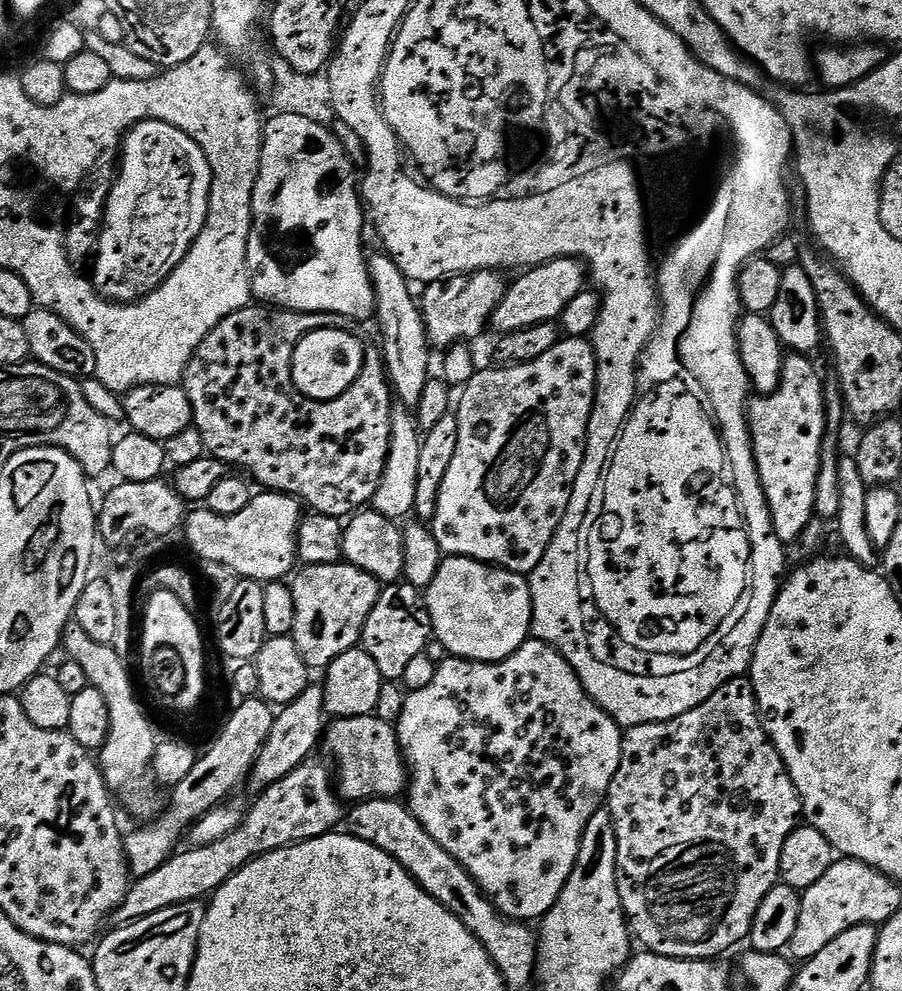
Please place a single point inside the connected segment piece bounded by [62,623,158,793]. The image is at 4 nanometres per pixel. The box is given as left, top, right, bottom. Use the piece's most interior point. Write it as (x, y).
(126, 758)

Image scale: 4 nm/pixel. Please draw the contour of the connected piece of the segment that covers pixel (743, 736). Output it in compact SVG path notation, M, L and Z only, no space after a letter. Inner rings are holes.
M741 678L730 681L726 686L722 686L710 698L706 698L706 702L702 702L702 706L694 706L694 710L690 710L686 714L682 714L673 720L667 720L661 724L639 724L624 732L624 741L622 742L622 758L618 770L612 779L612 785L608 788L606 797L606 807L612 814L614 822L614 830L616 831L616 841L618 842L618 858L616 859L616 867L622 873L618 882L618 904L624 909L624 915L627 916L631 931L634 933L635 939L640 940L645 949L649 952L656 952L659 956L673 956L679 960L712 960L716 958L719 952L724 952L727 948L735 946L739 940L747 941L749 939L752 923L754 922L754 914L758 914L758 906L762 906L762 898L766 898L766 894L771 888L776 887L780 880L780 859L782 858L782 846L786 846L786 838L801 823L804 814L804 802L800 798L800 791L794 786L794 782L788 773L788 767L784 764L784 759L780 757L780 751L772 745L772 739L768 736L767 730L764 728L764 721L760 718L760 708L756 705L756 692L752 689L751 679Z

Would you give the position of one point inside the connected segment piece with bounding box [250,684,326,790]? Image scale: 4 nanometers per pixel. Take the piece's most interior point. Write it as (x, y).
(299, 725)

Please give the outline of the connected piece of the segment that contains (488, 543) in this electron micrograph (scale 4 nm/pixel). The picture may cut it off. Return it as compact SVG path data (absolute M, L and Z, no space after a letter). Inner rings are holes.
M562 338L554 347L546 350L542 358L534 358L525 364L495 367L481 367L459 393L458 407L454 412L458 422L458 450L454 450L450 470L446 470L446 478L442 478L438 510L430 521L430 529L441 551L448 556L465 556L471 560L480 560L483 564L507 568L509 572L531 574L538 562L542 562L542 554L546 554L546 546L550 546L550 538L554 538L554 530L558 530L562 514L566 514L566 506L570 506L572 484L578 478L578 470L581 469L583 455L586 454L587 424L596 401L596 350L587 339Z

